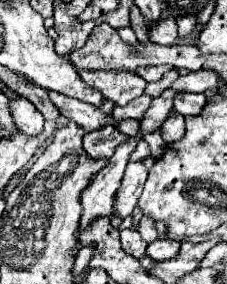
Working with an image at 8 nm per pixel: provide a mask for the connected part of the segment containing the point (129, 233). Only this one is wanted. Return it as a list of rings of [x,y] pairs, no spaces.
[[[123,230],[121,232],[121,248],[135,256],[135,258],[141,258],[145,254],[145,248],[147,248],[147,242],[141,240],[139,232],[137,230]]]

